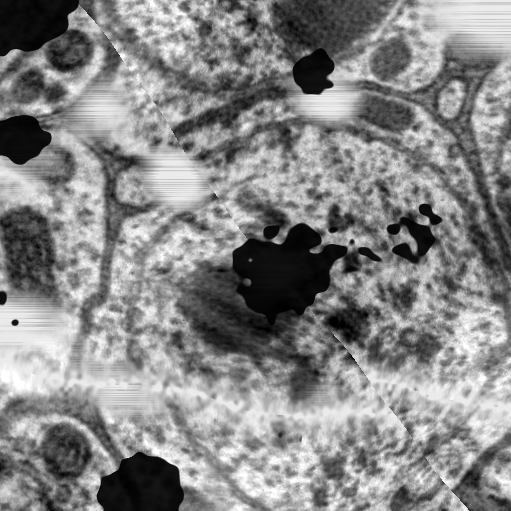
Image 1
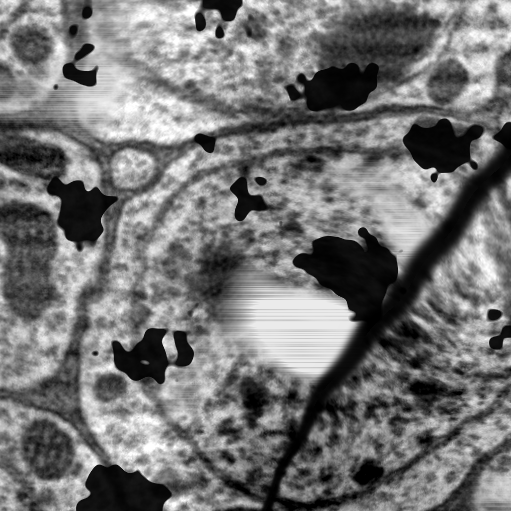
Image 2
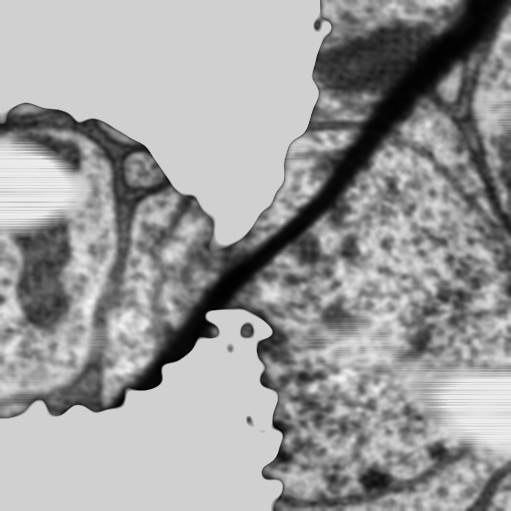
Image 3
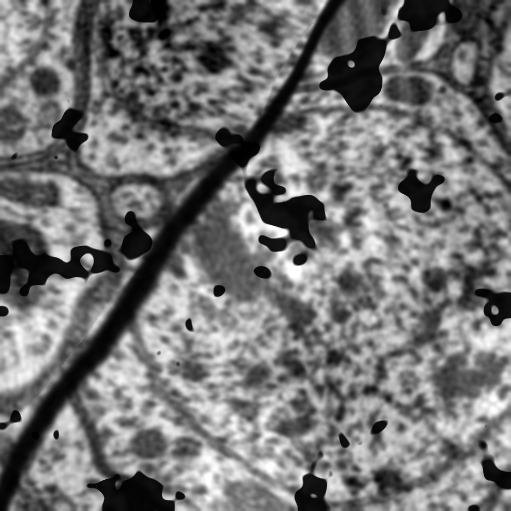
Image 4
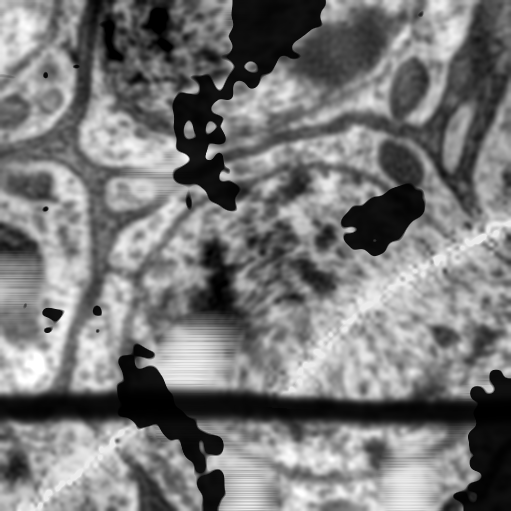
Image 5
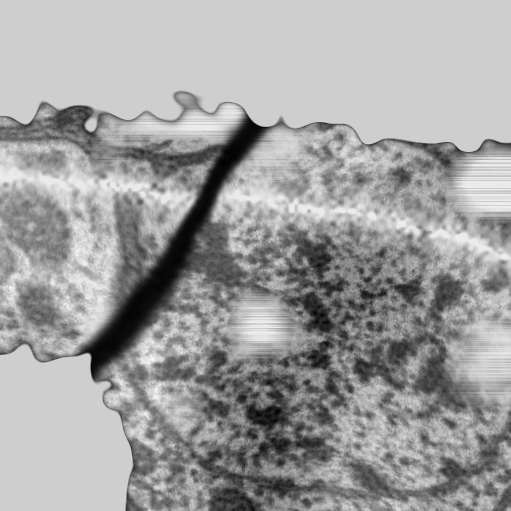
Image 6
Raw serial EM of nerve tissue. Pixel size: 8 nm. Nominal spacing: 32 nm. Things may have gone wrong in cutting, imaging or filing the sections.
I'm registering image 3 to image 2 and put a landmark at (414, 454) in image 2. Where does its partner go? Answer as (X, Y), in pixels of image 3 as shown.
(425, 467)

